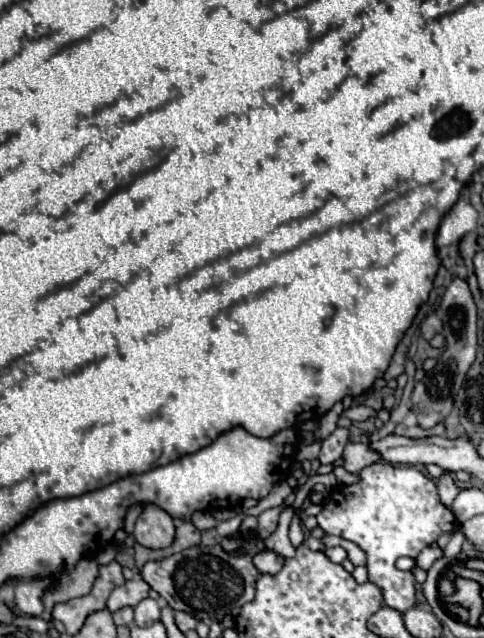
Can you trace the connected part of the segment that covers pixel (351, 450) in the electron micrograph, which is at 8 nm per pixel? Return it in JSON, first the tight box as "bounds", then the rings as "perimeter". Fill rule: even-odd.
{"bounds":[344,435,382,473],"perimeter":[[[362,435],[360,441],[348,443],[344,449],[344,469],[350,473],[360,473],[364,467],[378,463],[382,457],[378,451],[370,447],[372,439],[368,435]]]}

